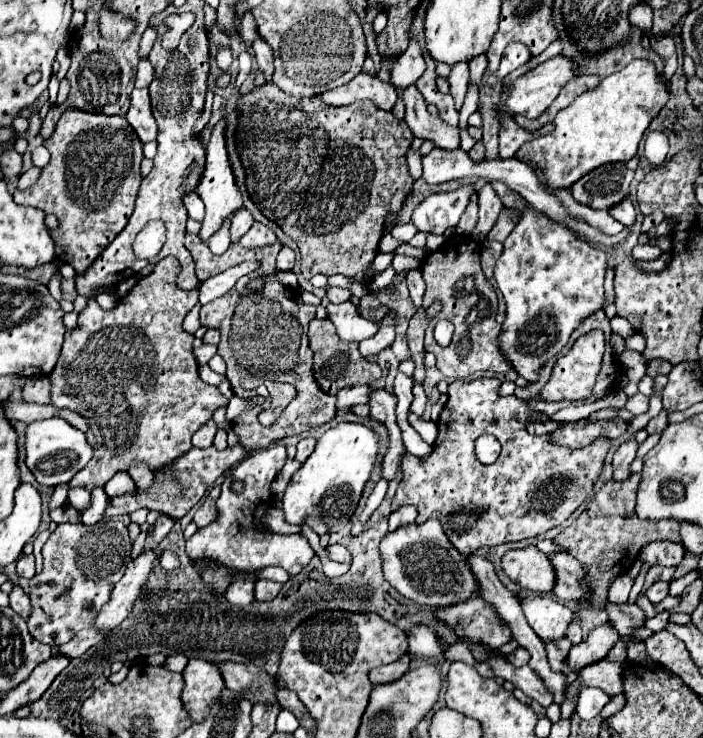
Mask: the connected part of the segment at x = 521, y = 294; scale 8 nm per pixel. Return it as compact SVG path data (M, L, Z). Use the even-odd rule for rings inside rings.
M524 211L522 219L514 227L514 231L504 241L502 257L494 267L494 279L498 289L506 299L506 321L500 333L500 349L512 361L512 367L518 375L526 381L536 381L538 369L550 357L558 355L566 345L570 333L578 327L578 323L598 311L604 303L604 275L606 275L606 255L602 249L590 247L588 243L580 241L572 231L564 225L546 219L540 213Z

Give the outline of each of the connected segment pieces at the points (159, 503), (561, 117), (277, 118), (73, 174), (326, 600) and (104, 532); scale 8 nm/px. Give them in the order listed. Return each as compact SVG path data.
M240 445L228 447L224 451L216 451L216 447L208 447L208 449L192 447L186 455L182 455L174 463L174 467L172 467L174 471L170 471L170 467L164 467L164 471L156 471L154 473L156 481L148 491L138 491L136 495L112 497L104 517L120 517L120 515L128 515L128 513L132 513L132 511L136 511L140 507L148 507L148 509L156 509L158 513L170 515L174 519L180 519L204 497L208 487L224 473L224 469L228 469L230 465L234 465L236 461L240 461L246 455L250 455L250 451L240 449Z
M634 59L622 71L604 77L596 89L584 91L576 97L572 105L556 115L556 129L544 137L524 143L516 151L516 159L538 165L546 173L550 187L570 187L582 175L604 163L632 159L644 131L668 99L668 83L656 71L654 63L648 59Z
M266 83L264 87L256 87L252 93L240 97L238 101L238 109L240 109L240 123L238 123L238 133L236 133L236 141L238 141L238 151L242 157L242 163L246 167L246 185L248 185L248 193L252 195L254 203L260 207L260 211L276 221L282 231L292 237L302 253L300 259L300 269L302 275L306 279L312 279L316 273L326 273L326 275L350 275L362 281L362 273L366 271L366 267L370 265L370 261L376 257L378 253L378 241L382 235L382 219L388 211L398 211L400 205L404 203L406 195L410 193L412 185L414 185L414 177L408 173L408 165L406 165L406 153L410 149L410 143L414 139L412 131L408 129L404 119L396 119L391 111L382 111L380 107L376 107L369 100L358 101L352 103L348 107L330 107L326 103L322 103L320 97L312 97L312 99L294 99L288 93L284 93L282 89L278 89L274 83Z
M66 109L56 125L56 133L44 141L52 159L42 169L38 183L28 191L16 191L14 201L54 213L60 229L52 233L56 257L70 263L76 273L84 273L104 245L118 237L134 211L142 175L142 141L120 115L98 115L78 109Z
M380 517L374 527L360 533L360 547L348 545L354 561L346 575L334 577L334 579L324 577L320 559L318 559L318 555L314 555L312 561L298 575L290 577L284 583L284 589L278 593L276 599L272 599L268 603L254 601L248 607L234 607L228 601L224 601L222 597L212 597L212 593L208 593L208 589L204 589L204 585L200 585L200 575L192 567L190 559L184 553L180 553L182 563L174 571L166 571L160 565L154 565L152 577L146 581L142 597L136 601L136 607L130 613L130 617L124 619L124 623L120 623L110 635L106 635L94 649L104 649L104 653L112 655L112 661L124 661L124 655L128 659L136 659L136 657L156 655L156 653L162 653L166 657L182 653L186 657L200 657L206 661L236 661L236 663L244 663L244 665L256 665L256 667L266 669L268 673L276 673L278 663L280 663L280 651L286 643L286 621L288 621L288 635L300 621L304 621L320 611L330 611L330 609L344 609L350 613L374 611L374 613L382 615L386 621L396 623L402 631L406 631L414 623L426 623L426 621L432 623L434 613L426 605L418 605L414 601L408 601L406 597L400 597L400 593L396 593L396 589L392 589L392 585L388 585L388 581L382 575L378 541L384 537L386 529L388 529L388 519Z
M102 519L96 525L58 525L42 549L44 569L30 579L32 613L26 623L32 637L58 647L68 643L80 629L92 627L96 613L108 603L116 581L120 581L124 565L132 561L130 551L132 541L122 521Z

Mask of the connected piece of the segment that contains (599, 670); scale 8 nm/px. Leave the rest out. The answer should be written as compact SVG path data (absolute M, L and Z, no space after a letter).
M608 659L588 665L586 669L582 669L580 677L568 685L566 697L576 701L582 687L604 689L604 693L608 693L610 697L622 693L622 667L624 667L622 663L612 663Z

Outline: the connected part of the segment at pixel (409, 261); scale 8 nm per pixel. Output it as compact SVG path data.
M394 255L392 267L396 269L396 273L406 273L406 271L418 269L418 267L420 267L420 259L416 259L416 257L402 257L402 255Z

